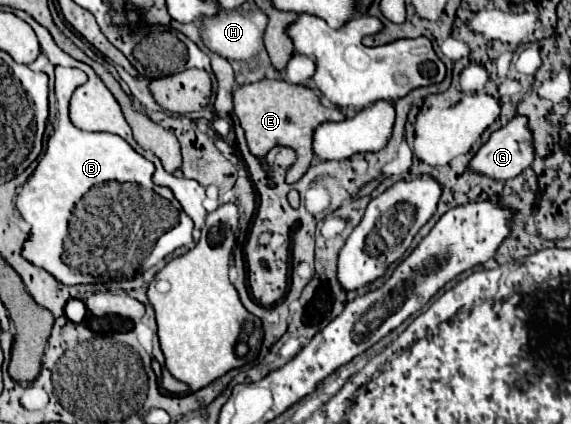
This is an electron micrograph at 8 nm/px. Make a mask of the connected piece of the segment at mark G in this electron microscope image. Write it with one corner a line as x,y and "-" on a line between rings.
516,114
506,126
492,132
490,140
472,158
472,170
476,170
478,174
496,178
496,180
510,180
510,178
516,178
528,166
532,166
532,162
534,162
532,130
528,128
528,118

